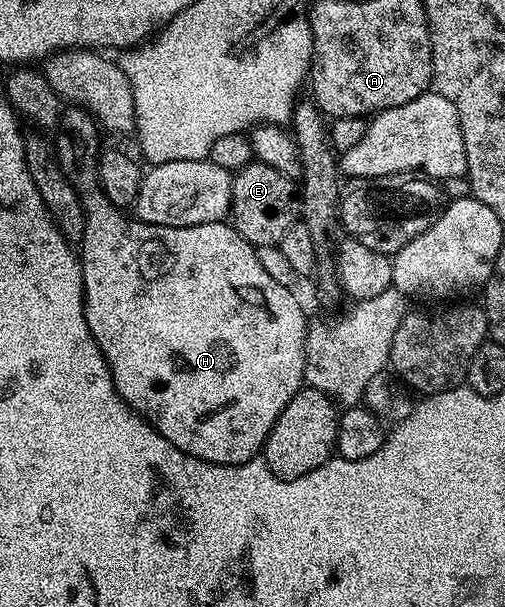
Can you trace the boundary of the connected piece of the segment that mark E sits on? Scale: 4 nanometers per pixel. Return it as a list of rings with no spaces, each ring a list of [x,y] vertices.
[[[259,161],[247,163],[233,174],[230,223],[253,247],[279,245],[286,229],[290,229],[290,225],[299,219],[300,196],[297,184],[290,177]]]

